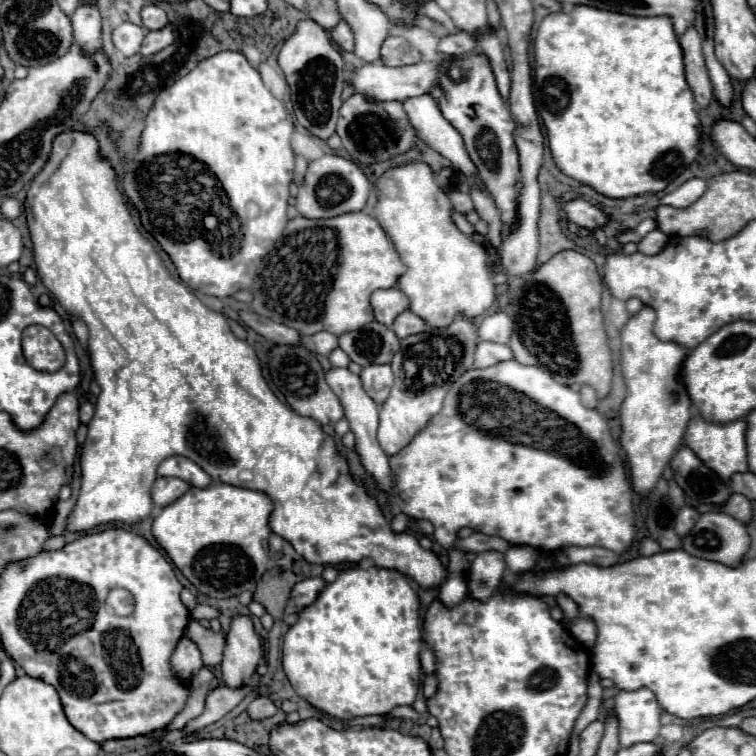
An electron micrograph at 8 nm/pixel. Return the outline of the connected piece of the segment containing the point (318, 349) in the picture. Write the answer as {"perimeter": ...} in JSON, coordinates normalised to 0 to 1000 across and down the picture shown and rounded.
{"perimeter":[[[421,439],[413,444],[413,463],[418,468],[434,471],[442,460],[447,460],[447,444],[442,444],[437,439]]]}

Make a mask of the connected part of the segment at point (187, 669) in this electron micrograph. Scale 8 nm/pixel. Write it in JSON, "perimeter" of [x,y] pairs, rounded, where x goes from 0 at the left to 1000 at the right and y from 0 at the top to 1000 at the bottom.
{"perimeter":[[[241,844],[233,854],[233,860],[228,862],[225,870],[225,881],[230,894],[238,902],[251,902],[257,897],[257,892],[270,881],[267,870],[262,865],[262,857],[257,854],[257,849],[251,849],[249,844]]]}

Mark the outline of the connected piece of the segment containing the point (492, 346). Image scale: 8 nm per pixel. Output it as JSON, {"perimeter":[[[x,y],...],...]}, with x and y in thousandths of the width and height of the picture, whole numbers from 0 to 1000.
{"perimeter":[[[635,452],[630,458],[630,471],[627,471],[627,484],[630,487],[646,487],[653,484],[664,476],[675,476],[677,463],[672,455],[656,455],[656,452]]]}

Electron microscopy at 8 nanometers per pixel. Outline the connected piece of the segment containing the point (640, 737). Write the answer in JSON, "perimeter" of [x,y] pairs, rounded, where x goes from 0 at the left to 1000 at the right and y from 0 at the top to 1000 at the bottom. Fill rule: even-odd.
{"perimeter":[[[844,910],[836,915],[817,915],[817,921],[812,923],[812,944],[817,944],[817,955],[820,955],[820,987],[831,989],[847,981],[865,981],[870,976],[873,968],[873,934],[868,929],[865,915],[860,915],[857,910]]]}

